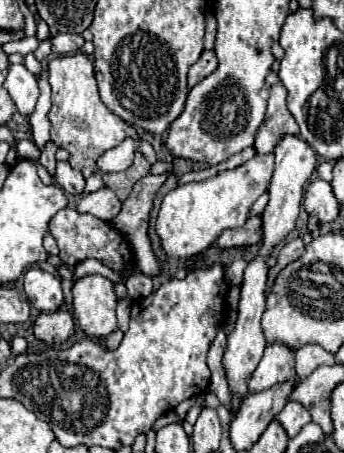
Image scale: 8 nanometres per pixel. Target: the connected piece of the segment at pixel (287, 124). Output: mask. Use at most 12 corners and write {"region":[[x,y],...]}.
{"region":[[275,72],[267,76],[269,106],[257,130],[257,154],[273,152],[299,126],[285,104],[287,92]]}

